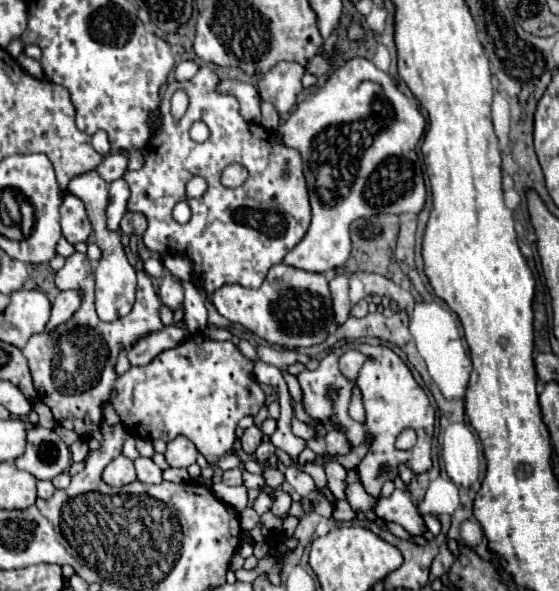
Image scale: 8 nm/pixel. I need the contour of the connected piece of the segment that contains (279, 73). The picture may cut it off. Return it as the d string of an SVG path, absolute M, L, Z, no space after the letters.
M280 62L276 64L274 68L270 68L268 72L260 74L258 78L258 92L260 92L260 98L264 102L270 102L278 114L286 114L290 112L294 106L296 106L296 98L298 94L302 92L302 76L304 76L306 68L302 64L296 64L296 62Z

